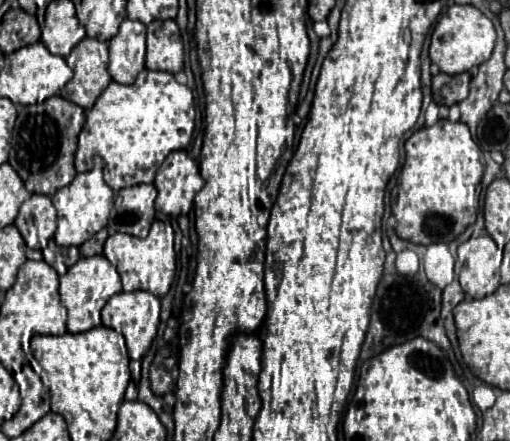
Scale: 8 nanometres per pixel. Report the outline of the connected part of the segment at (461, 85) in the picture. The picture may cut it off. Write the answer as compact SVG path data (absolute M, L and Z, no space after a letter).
M437 74L433 78L433 100L439 104L439 106L453 106L453 104L459 104L463 98L467 98L469 94L469 74L457 74L457 76L451 76L451 74Z

